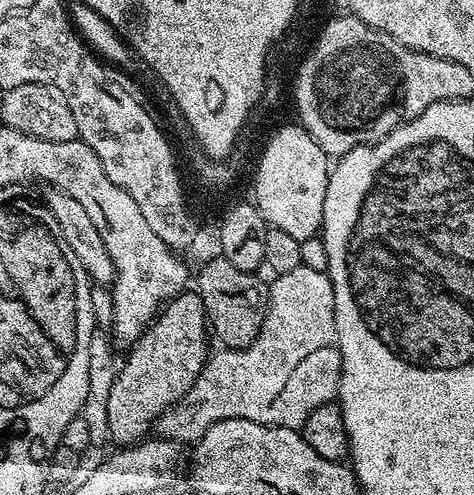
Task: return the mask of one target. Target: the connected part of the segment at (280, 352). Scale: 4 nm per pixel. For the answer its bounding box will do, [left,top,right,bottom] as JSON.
[153,264,341,446]

